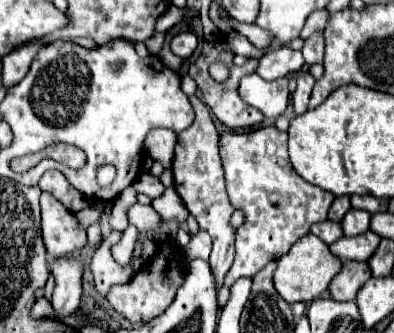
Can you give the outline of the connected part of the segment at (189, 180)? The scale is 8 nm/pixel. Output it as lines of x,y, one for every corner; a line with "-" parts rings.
192,96
190,102
194,106
196,120
192,122
190,128
178,134
178,144
174,152
174,164
172,164
174,184
188,212
196,218
200,228
212,236
214,248
208,262
212,268
212,276
216,280
216,288
222,288
224,276
228,274
228,268
232,266
234,260
234,228
230,226
230,214
234,212
234,208
230,206
226,186
224,186
224,172
222,172
219,154
219,133
210,116
210,110
196,96

